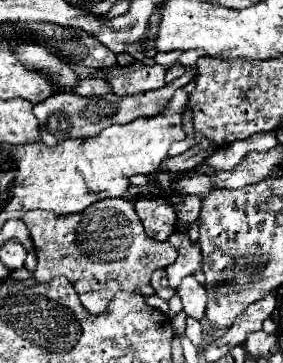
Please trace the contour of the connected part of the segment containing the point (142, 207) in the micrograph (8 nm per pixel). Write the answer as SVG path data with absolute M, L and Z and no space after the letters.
M140 195L140 199L134 201L134 209L148 237L156 241L166 241L168 235L174 231L176 213L166 199L160 199L160 195L156 195L156 199L148 199L146 195Z

